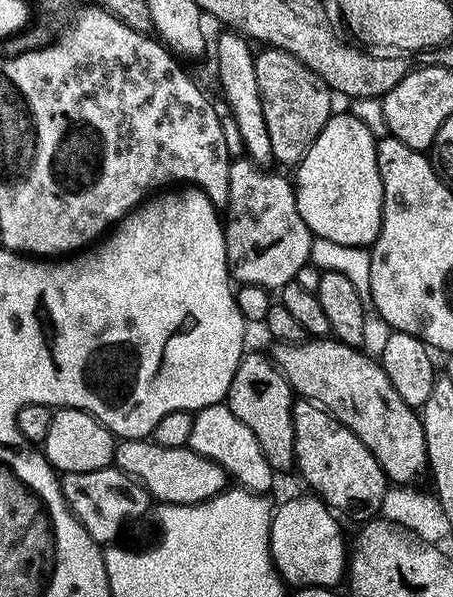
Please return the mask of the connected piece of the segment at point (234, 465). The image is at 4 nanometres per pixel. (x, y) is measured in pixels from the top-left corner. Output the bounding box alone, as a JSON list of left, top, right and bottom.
[189,404,276,492]

